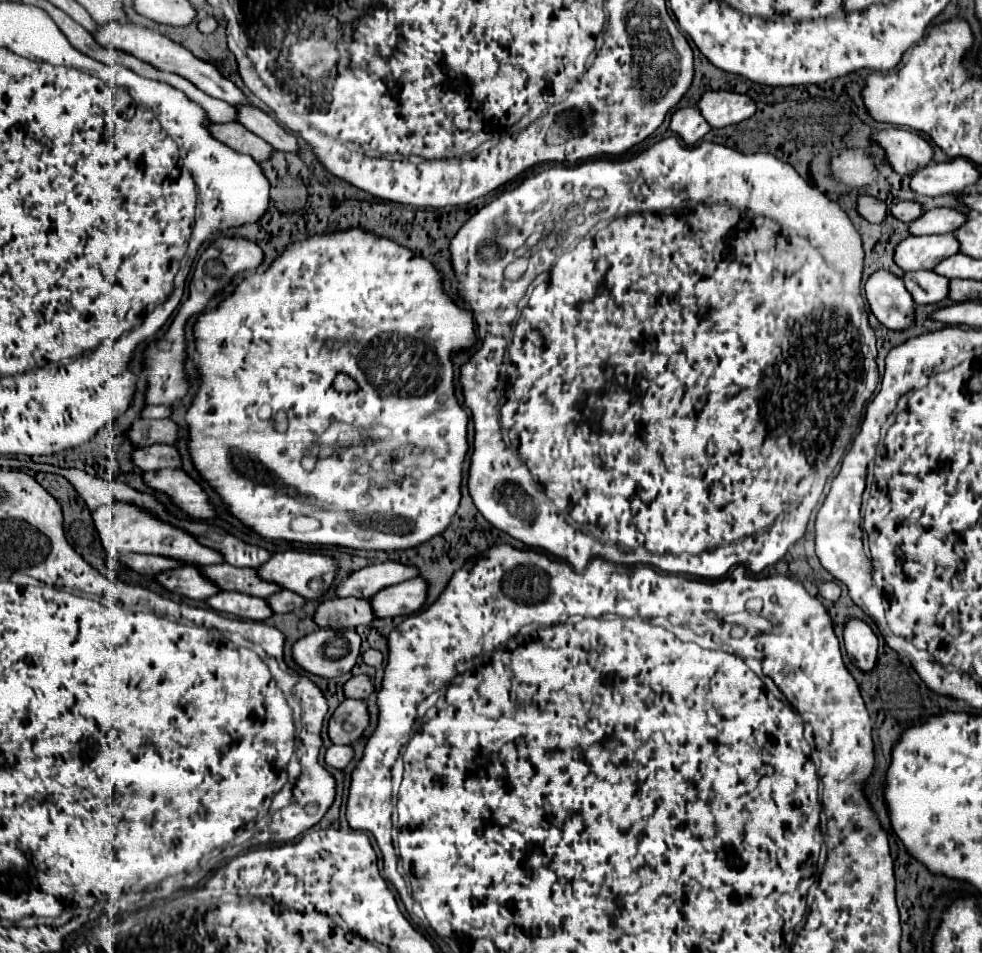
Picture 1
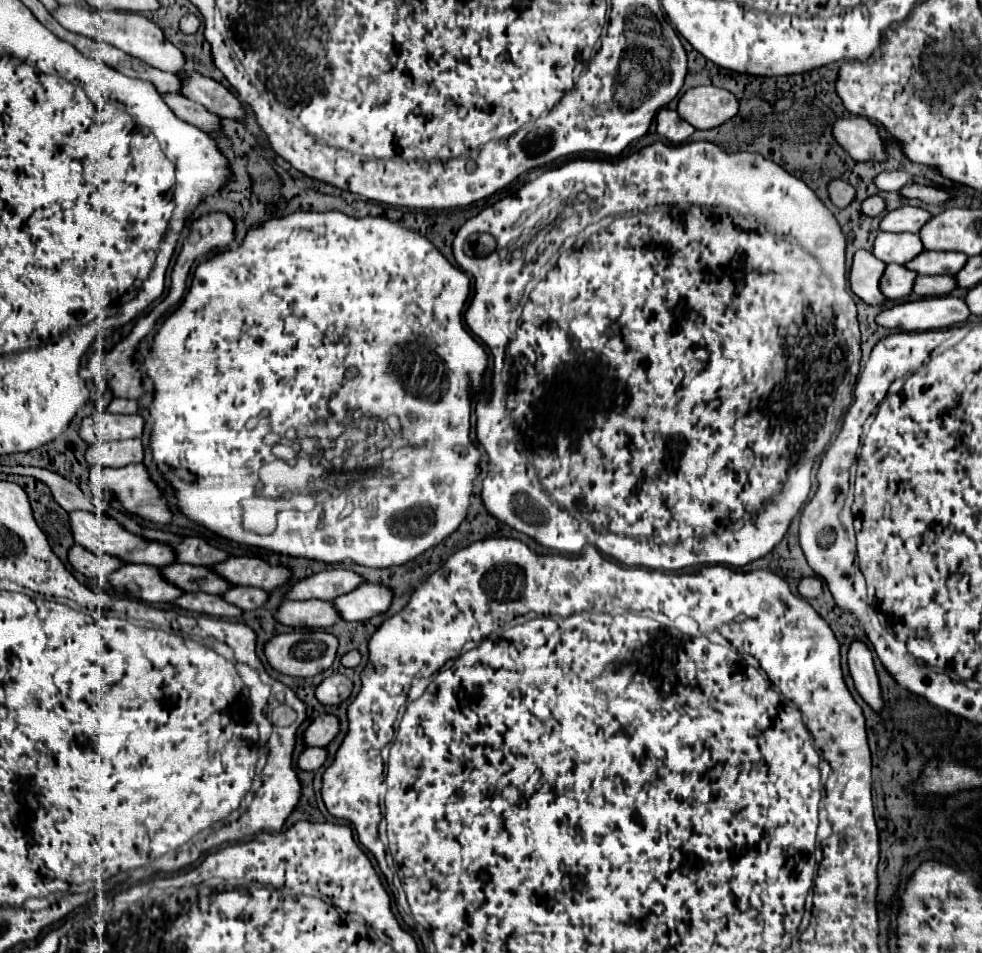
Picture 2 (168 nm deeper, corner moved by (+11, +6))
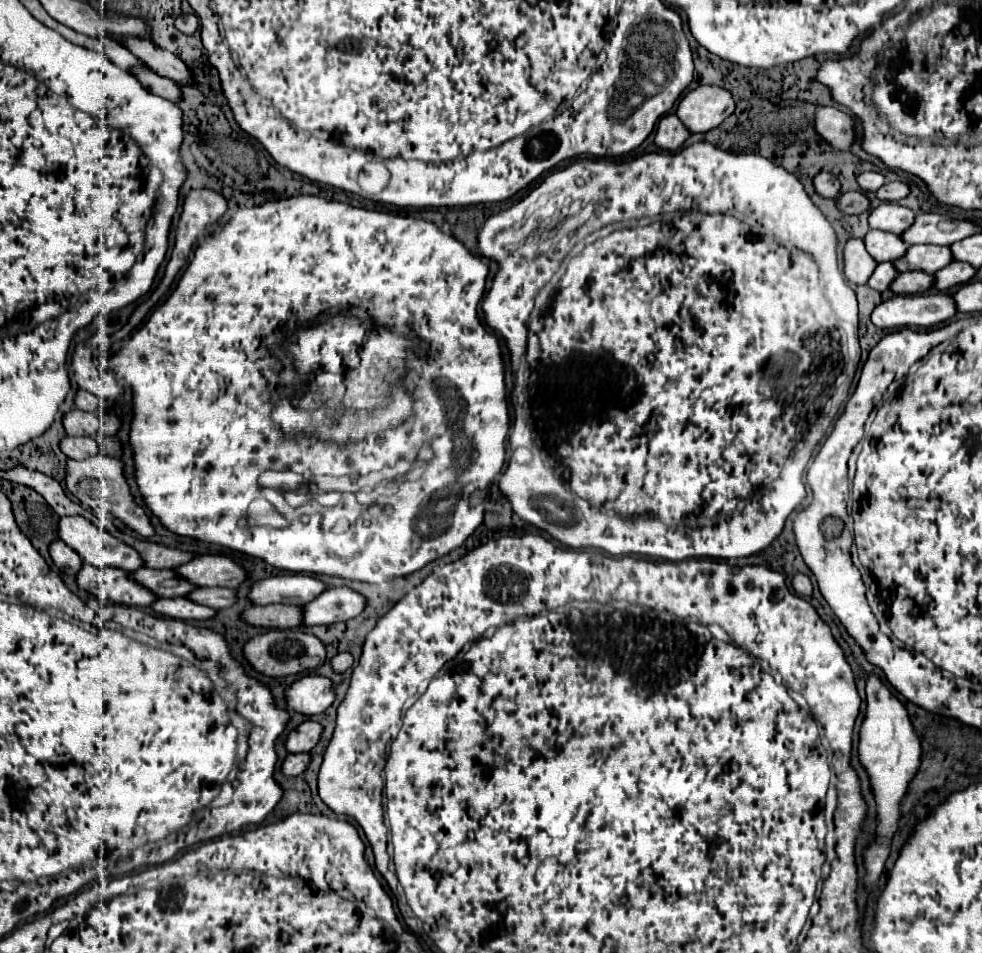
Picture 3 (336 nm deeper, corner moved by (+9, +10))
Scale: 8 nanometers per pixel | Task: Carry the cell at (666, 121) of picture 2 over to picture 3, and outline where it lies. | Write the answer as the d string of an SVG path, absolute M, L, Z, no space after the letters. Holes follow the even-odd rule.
M664 114L658 122L654 142L664 150L674 152L684 144L688 136L690 136L690 130L682 124L682 120L676 114Z

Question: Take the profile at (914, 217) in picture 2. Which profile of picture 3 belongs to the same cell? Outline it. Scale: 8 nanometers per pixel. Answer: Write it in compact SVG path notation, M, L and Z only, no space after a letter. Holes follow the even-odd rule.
M884 202L876 210L870 212L870 228L886 230L886 232L896 232L902 234L908 230L908 226L898 226L898 224L914 224L914 212L910 208L904 208L900 204Z

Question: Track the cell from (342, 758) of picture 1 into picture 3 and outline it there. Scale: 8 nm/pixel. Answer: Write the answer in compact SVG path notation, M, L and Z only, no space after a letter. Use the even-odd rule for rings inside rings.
M308 752L288 754L286 760L284 760L284 764L282 764L282 772L284 772L286 776L298 776L298 774L302 774L302 772L308 768L310 760L312 760L312 758L310 758Z

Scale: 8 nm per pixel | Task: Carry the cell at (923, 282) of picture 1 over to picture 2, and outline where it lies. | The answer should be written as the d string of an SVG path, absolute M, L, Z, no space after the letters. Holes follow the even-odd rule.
M888 264L880 278L880 292L884 296L888 296L890 300L904 298L912 292L914 278L916 278L916 274L908 272L908 268L898 266L898 264Z

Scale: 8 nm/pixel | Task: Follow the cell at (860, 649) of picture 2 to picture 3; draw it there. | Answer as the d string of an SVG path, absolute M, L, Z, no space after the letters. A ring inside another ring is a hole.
M870 674L866 680L866 720L860 728L858 754L862 766L870 774L872 790L878 804L878 840L864 852L864 862L868 870L868 884L876 882L884 870L884 862L890 854L890 838L896 832L896 822L900 818L900 800L906 794L908 782L914 778L914 772L920 766L920 738L916 736L904 704L882 684L878 674Z

